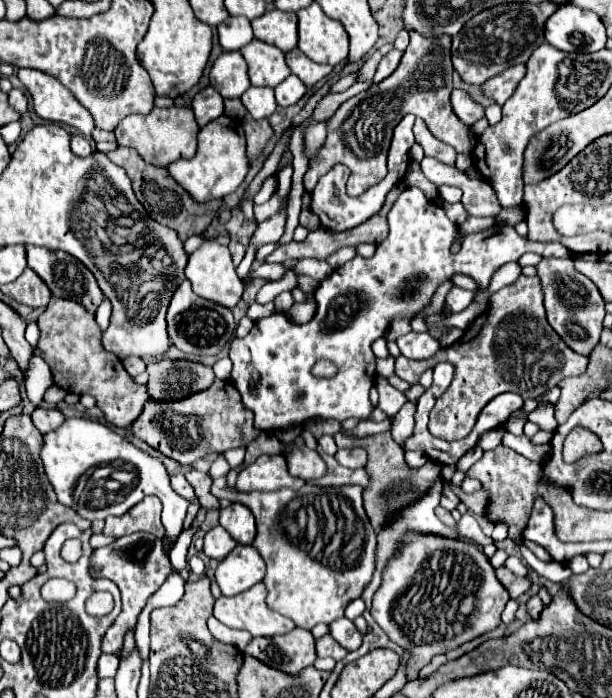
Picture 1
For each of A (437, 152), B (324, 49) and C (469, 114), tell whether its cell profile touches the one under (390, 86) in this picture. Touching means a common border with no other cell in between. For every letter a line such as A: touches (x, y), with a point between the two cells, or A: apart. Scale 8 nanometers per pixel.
A: touches (435, 135)
B: apart
C: touches (454, 111)

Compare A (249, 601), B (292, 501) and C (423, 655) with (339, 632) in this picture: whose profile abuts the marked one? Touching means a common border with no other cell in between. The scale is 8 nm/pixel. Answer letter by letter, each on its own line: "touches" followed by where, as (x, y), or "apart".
A: apart
B: touches (335, 619)
C: apart

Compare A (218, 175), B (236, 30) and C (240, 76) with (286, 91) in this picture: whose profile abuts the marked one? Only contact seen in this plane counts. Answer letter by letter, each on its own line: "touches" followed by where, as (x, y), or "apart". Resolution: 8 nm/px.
A: apart
B: apart
C: apart

